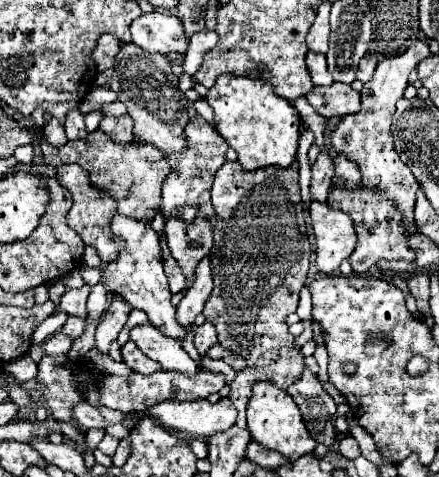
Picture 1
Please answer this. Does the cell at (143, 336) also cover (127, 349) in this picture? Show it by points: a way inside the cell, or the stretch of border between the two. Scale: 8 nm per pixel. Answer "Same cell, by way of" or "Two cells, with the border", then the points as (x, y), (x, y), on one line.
Two cells, with the border (130, 340), (132, 340), (132, 342), (135, 342), (135, 345), (148, 358), (150, 358), (150, 360), (153, 360), (155, 363), (158, 363), (161, 369)

